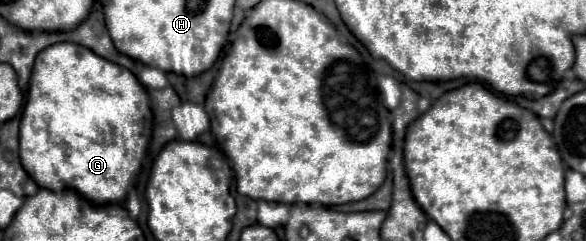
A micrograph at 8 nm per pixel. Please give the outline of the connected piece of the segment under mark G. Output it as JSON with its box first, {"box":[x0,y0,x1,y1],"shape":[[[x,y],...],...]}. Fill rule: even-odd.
{"box":[19,43,151,205],"shape":[[[55,43],[37,55],[21,117],[19,155],[39,187],[69,189],[93,205],[119,203],[131,189],[151,133],[149,95],[131,71],[77,43]]]}

